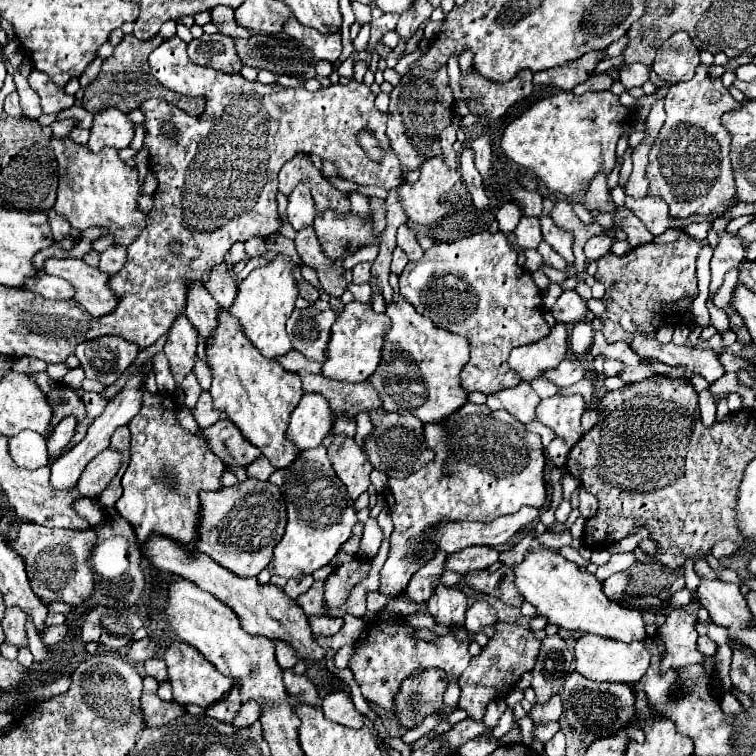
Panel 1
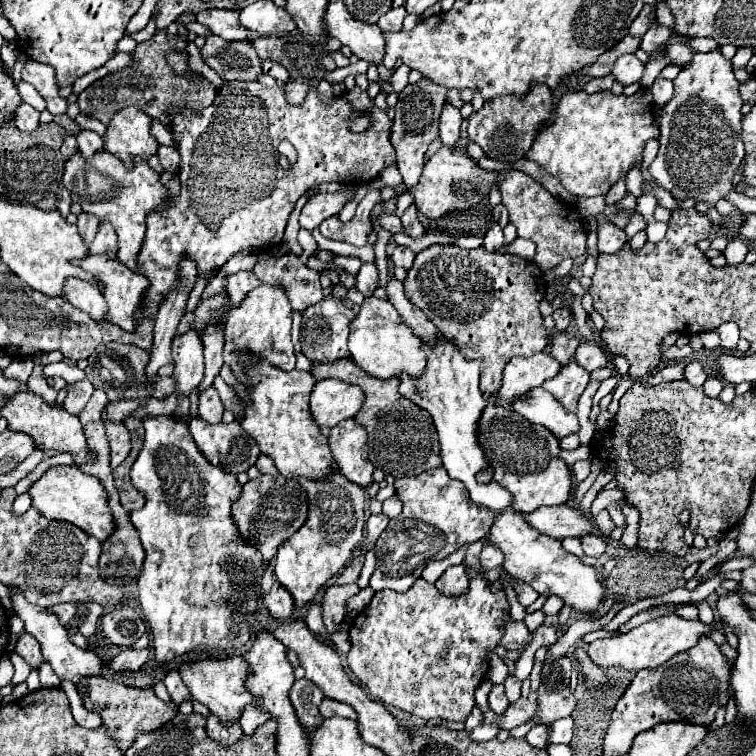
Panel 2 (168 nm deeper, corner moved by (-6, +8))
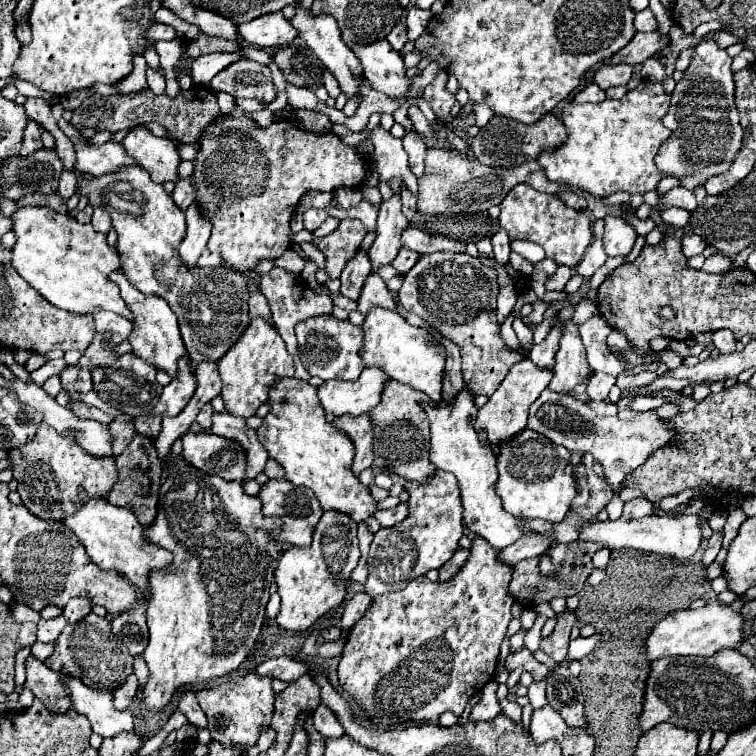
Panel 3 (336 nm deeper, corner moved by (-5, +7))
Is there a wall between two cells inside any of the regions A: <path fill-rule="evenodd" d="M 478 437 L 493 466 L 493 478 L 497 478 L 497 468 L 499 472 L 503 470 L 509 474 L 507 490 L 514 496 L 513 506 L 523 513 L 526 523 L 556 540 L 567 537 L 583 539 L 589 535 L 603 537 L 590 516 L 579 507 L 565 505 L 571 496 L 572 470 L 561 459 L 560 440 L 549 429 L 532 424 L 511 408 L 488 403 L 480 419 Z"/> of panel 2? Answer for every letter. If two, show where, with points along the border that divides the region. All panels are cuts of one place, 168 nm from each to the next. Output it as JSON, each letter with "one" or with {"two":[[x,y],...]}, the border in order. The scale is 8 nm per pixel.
{"A":{"two":[[564,505],[544,505],[523,514]]}}

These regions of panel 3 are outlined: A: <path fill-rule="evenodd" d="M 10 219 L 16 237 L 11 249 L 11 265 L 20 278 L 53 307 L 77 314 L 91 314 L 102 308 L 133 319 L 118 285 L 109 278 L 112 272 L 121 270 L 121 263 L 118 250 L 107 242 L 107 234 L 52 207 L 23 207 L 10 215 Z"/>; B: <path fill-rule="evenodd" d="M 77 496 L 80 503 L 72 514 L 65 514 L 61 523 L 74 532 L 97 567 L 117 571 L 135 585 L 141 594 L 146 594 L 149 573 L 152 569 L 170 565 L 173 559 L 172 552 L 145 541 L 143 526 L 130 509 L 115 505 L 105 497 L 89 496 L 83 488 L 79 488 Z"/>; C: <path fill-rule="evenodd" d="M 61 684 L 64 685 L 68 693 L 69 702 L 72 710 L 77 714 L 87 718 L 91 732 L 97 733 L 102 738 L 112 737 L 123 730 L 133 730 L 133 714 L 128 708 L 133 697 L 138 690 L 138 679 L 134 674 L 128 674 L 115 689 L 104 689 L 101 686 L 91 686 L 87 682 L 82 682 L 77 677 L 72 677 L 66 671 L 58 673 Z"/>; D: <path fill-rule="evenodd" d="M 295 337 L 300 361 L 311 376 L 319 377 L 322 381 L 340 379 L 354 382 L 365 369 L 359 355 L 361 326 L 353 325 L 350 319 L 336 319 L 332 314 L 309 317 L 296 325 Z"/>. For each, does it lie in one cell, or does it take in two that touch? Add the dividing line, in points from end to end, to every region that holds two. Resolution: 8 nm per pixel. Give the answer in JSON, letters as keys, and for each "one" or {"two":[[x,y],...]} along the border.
{"A":"one","B":"one","C":{"two":[[113,689],[113,704],[119,709],[127,708]]},"D":"one"}

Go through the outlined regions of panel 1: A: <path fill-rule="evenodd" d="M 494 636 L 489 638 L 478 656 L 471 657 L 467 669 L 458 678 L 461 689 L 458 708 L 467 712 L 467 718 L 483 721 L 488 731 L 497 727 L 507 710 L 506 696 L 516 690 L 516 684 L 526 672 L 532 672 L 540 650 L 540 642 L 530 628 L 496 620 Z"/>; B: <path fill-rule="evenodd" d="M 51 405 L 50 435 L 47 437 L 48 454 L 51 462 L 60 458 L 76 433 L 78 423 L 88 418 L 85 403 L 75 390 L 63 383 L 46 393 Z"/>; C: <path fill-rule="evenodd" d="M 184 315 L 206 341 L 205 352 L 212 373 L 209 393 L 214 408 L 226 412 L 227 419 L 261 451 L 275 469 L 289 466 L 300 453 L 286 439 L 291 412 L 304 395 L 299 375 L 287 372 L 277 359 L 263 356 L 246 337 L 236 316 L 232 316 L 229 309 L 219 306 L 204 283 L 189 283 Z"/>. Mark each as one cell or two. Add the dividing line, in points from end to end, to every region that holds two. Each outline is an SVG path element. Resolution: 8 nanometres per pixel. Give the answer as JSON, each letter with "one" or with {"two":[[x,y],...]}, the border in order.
{"A":{"two":[[503,699],[501,697],[493,699],[486,706],[482,717],[483,720]]},"B":{"two":[[78,422],[72,415],[68,415],[51,431]]},"C":{"two":[[220,307],[216,312],[216,325],[205,340]]}}

